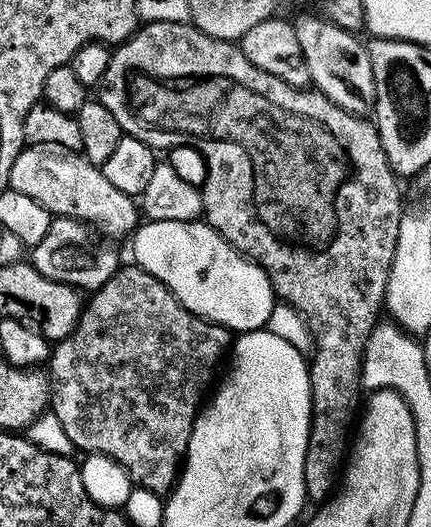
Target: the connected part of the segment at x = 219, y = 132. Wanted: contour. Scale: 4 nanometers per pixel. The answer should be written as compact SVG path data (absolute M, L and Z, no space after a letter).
M163 19L160 23L144 22L134 35L130 35L124 43L118 44L111 52L109 69L101 77L97 88L97 101L113 113L117 125L125 135L132 135L148 143L156 149L173 147L196 147L207 162L207 179L203 182L201 194L203 197L202 218L216 233L229 244L252 259L259 268L267 274L271 288L282 302L289 304L307 320L307 328L311 330L313 354L309 359L311 373L311 428L309 441L305 449L305 469L303 470L303 490L306 498L322 505L335 494L345 460L349 455L349 440L352 438L352 428L356 426L357 416L361 411L361 380L363 377L363 351L371 336L371 331L380 322L379 310L382 312L387 297L387 282L393 265L393 257L397 249L397 237L401 229L401 221L405 214L403 195L399 192L400 180L385 157L385 149L381 145L381 137L374 122L341 109L329 97L320 91L294 87L281 77L273 77L273 73L265 73L265 69L257 69L249 57L234 42L209 37L203 31L198 31L190 22L170 23Z

